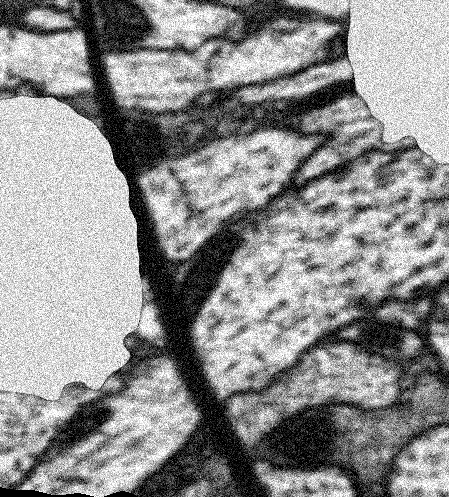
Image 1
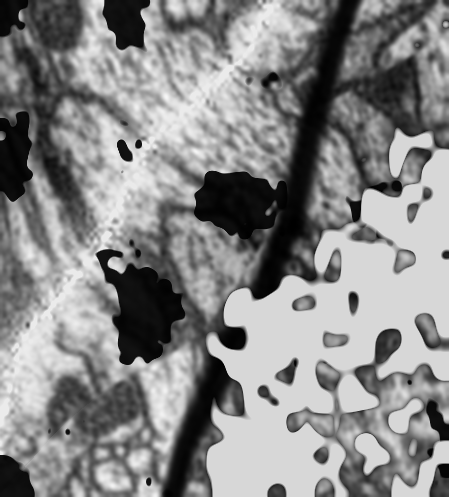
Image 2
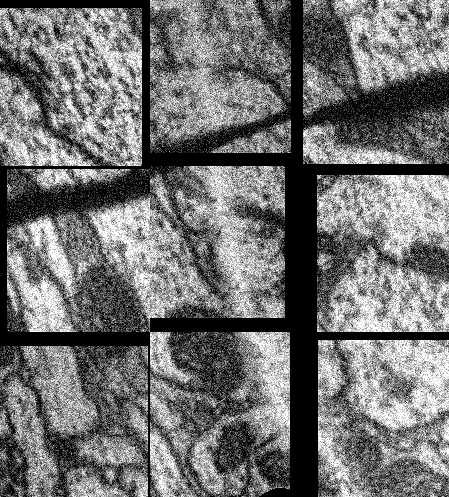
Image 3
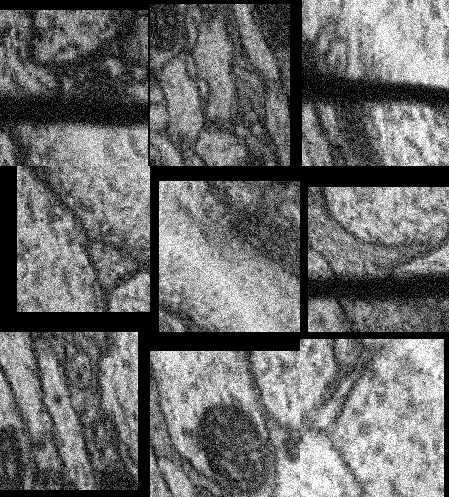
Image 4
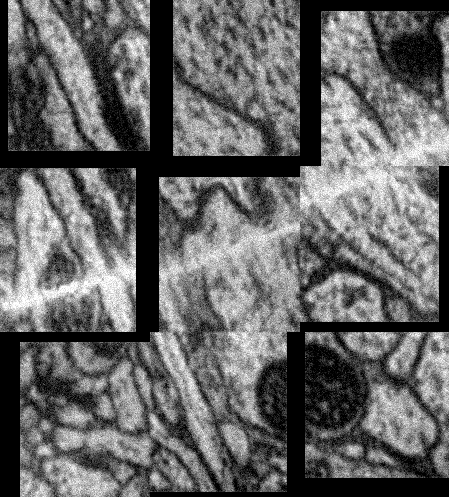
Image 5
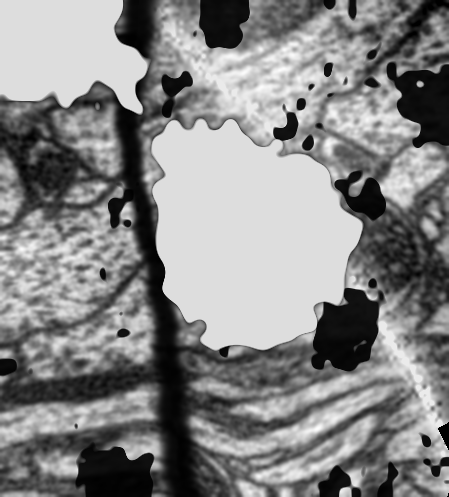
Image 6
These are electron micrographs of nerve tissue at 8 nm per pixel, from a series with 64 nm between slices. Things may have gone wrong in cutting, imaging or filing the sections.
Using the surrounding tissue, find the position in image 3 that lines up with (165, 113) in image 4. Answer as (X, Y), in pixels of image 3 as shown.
(6, 416)

